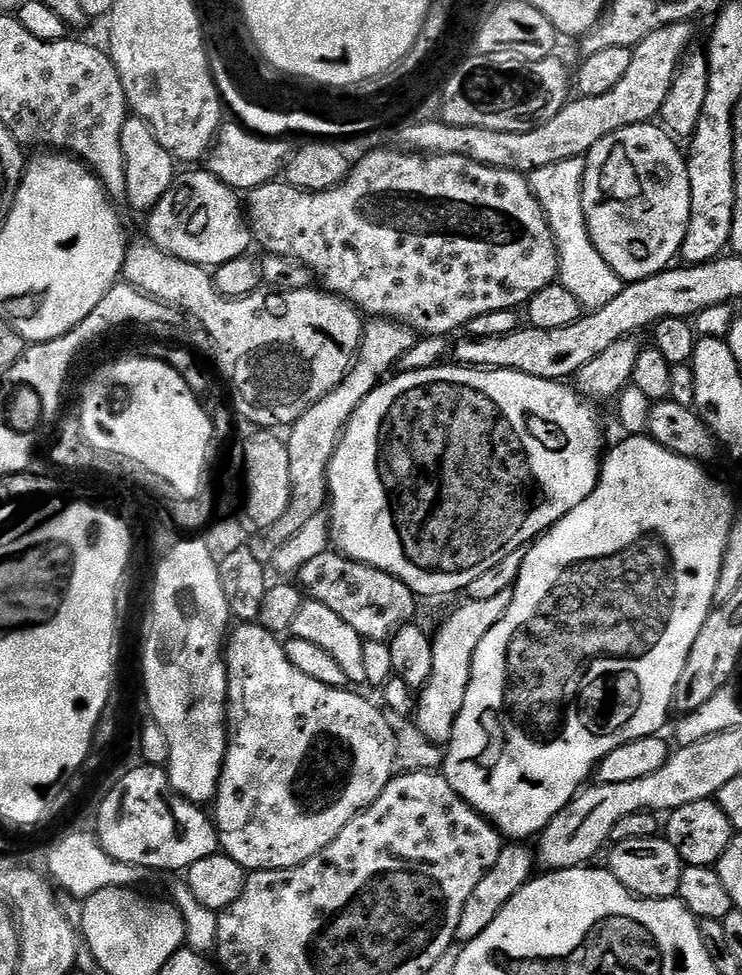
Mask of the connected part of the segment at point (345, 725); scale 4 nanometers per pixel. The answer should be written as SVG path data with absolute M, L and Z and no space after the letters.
M240 622L231 629L226 640L226 663L228 753L214 801L220 846L224 855L234 858L249 873L293 868L330 846L346 825L386 790L396 772L394 734L386 726L385 713L366 697L302 674L286 658L277 633L268 632L259 622Z

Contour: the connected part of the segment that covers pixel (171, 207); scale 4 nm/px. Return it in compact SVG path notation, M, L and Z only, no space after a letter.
M207 170L181 171L146 219L147 239L162 251L191 264L219 266L245 255L249 251L247 248L254 244L241 197Z

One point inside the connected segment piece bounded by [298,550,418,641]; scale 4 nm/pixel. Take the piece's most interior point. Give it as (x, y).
(374, 602)

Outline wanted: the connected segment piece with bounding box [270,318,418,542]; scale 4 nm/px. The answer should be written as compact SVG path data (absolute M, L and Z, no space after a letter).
M369 319L364 325L364 333L360 339L360 351L356 354L356 363L346 374L346 378L330 394L314 402L314 406L310 406L310 410L306 410L306 414L302 414L302 418L298 418L287 429L286 443L290 458L292 493L288 508L270 529L270 535L276 539L276 542L294 538L294 534L298 534L302 526L310 522L310 518L321 515L320 507L323 504L325 507L329 499L328 463L332 457L332 451L344 434L348 419L352 417L354 410L358 410L358 406L362 406L362 402L375 390L376 385L393 371L391 368L403 361L405 354L414 347L417 339L417 332L410 325L402 324L399 320Z

